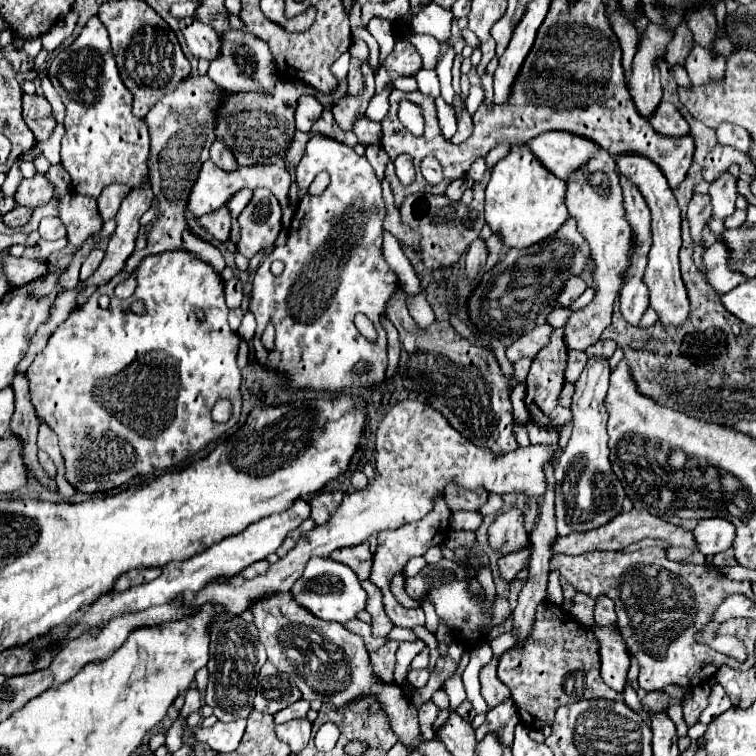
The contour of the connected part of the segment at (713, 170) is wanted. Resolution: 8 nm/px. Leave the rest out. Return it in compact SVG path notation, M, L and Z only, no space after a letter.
M715 146L707 156L705 156L705 164L703 164L703 180L711 182L715 180L721 172L725 172L733 162L739 164L741 172L749 174L755 170L755 166L751 164L751 158L747 158L745 152L735 150L733 146Z

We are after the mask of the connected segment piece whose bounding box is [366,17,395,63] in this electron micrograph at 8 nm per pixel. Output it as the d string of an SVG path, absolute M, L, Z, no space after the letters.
M375 17L369 21L366 29L379 44L379 61L382 63L395 45L393 23L387 19Z

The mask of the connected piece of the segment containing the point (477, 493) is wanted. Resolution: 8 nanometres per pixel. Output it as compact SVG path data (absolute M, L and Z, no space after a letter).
M447 488L445 490L447 504L451 510L479 510L485 502L483 490L465 490L465 488Z

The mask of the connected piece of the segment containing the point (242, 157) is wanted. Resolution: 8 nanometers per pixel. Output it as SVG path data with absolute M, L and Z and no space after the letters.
M279 76L271 92L239 92L225 96L219 110L217 140L231 148L239 166L279 164L279 158L287 154L287 146L291 144L295 134L295 106L301 94L317 96L311 86L299 82L297 78L287 80Z

